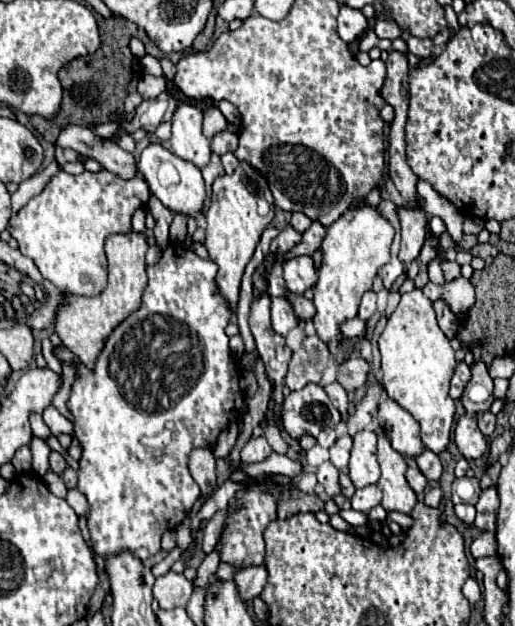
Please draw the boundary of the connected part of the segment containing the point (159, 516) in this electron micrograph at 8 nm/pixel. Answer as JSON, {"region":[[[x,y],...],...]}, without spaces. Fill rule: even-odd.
{"region":[[[171,241],[163,249],[161,259],[153,267],[147,267],[149,285],[143,293],[141,307],[115,327],[95,369],[87,369],[65,347],[55,349],[59,361],[69,361],[77,367],[77,379],[67,401],[75,421],[75,437],[83,449],[77,469],[77,489],[87,497],[91,543],[103,559],[121,551],[131,551],[135,557],[147,559],[161,551],[161,535],[175,529],[201,495],[199,485],[187,469],[189,445],[185,443],[195,441],[191,449],[213,447],[217,435],[237,419],[237,407],[245,405],[239,391],[239,371],[229,351],[229,337],[223,331],[231,319],[231,311],[215,289],[215,273],[217,265],[211,259],[201,259],[183,243]],[[145,446],[165,447],[161,451],[161,463],[153,461],[151,451]]]}

